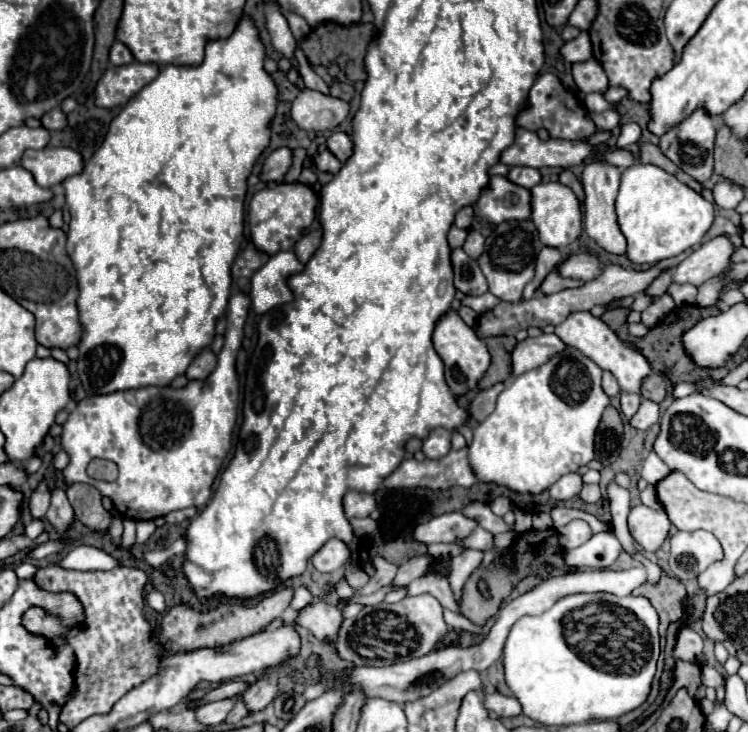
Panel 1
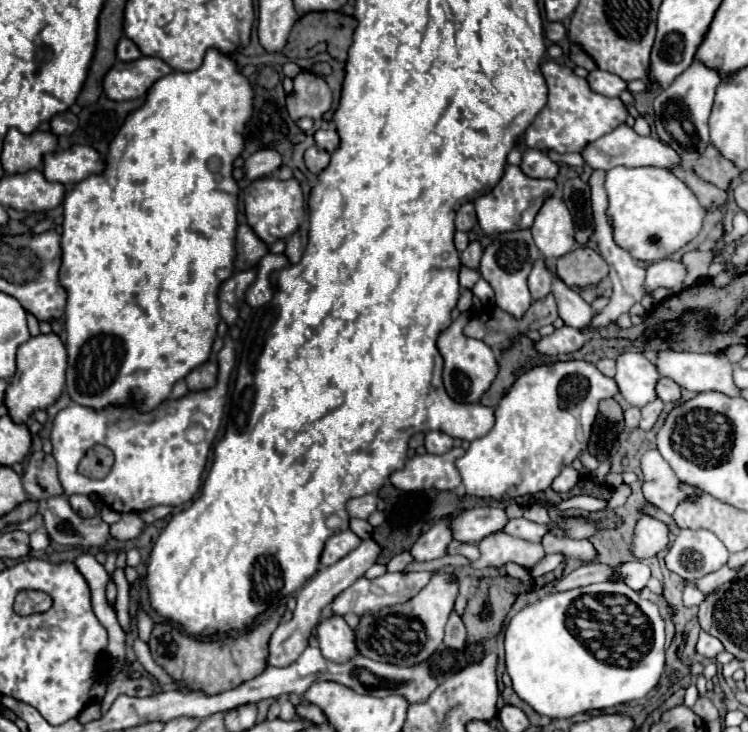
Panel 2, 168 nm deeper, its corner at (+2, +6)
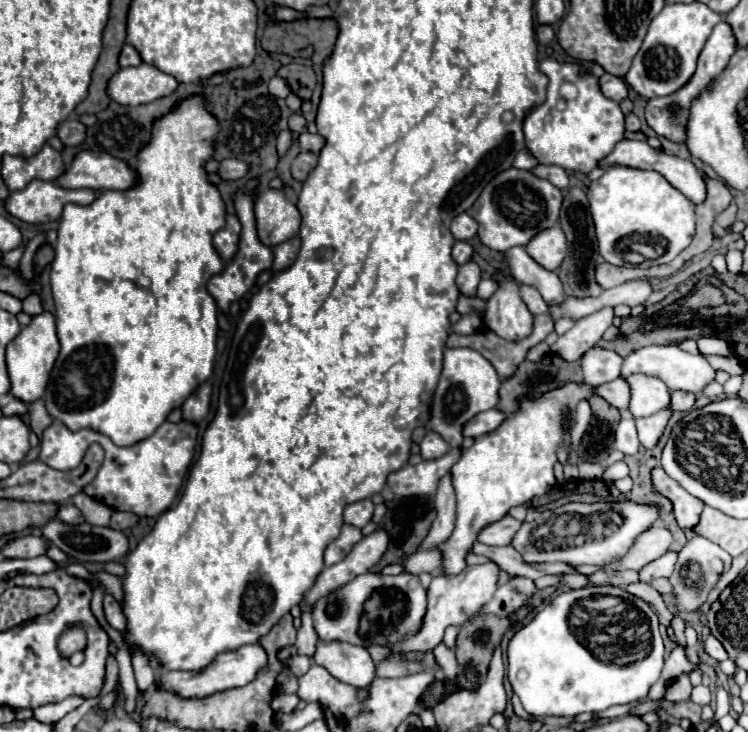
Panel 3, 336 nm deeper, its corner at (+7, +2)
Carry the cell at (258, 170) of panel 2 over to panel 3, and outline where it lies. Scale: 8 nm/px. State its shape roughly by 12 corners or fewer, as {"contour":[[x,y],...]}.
{"contour":[[220,161],[224,181],[242,179],[248,173],[244,161]]}

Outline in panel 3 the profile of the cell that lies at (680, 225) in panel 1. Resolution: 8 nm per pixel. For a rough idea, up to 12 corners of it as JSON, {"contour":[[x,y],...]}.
{"contour":[[614,165],[590,183],[598,251],[624,235],[694,237],[694,205],[656,171]]}

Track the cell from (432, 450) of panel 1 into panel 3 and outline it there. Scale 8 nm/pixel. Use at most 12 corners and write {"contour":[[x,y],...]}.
{"contour":[[434,431],[420,443],[422,459],[438,459],[448,443]]}

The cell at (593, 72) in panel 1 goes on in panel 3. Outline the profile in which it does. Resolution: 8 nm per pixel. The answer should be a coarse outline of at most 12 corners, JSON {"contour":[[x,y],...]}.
{"contour":[[600,77],[600,89],[612,101],[628,97],[624,79]]}

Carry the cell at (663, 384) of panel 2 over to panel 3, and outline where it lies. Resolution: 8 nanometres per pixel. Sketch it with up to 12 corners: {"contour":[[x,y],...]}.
{"contour":[[672,393],[672,411],[692,411],[694,393]]}

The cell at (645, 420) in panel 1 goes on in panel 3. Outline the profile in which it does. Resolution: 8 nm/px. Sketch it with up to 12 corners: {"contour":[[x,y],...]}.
{"contour":[[672,411],[636,419],[640,443],[654,449]]}

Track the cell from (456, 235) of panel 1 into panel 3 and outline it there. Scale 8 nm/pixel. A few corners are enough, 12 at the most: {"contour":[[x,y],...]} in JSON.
{"contour":[[458,241],[452,249],[456,265],[472,261],[474,249],[466,241]]}

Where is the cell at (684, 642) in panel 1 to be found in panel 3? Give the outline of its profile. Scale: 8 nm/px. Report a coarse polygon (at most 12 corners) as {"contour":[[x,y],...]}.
{"contour":[[712,635],[704,641],[704,651],[716,661],[728,657],[724,645]]}

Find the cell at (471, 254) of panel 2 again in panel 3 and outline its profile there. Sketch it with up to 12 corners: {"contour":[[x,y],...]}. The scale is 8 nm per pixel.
{"contour":[[474,261],[458,269],[460,295],[474,297],[480,283],[480,269]]}

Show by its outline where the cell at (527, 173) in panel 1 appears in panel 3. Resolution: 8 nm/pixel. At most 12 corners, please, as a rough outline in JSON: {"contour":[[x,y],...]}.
{"contour":[[536,165],[536,177],[558,189],[568,187],[568,173],[558,165]]}

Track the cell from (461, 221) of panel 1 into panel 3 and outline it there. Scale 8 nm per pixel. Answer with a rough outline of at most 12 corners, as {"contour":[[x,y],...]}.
{"contour":[[468,213],[452,221],[452,235],[458,241],[472,239],[478,225]]}

